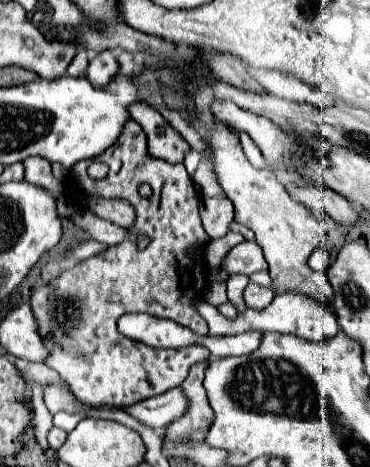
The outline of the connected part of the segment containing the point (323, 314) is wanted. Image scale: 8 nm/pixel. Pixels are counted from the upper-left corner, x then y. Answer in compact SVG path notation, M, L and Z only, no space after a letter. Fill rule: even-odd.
M299 293L275 295L275 299L271 301L269 307L265 307L261 311L245 309L235 319L223 317L217 311L217 307L209 305L205 299L199 299L199 313L207 321L209 335L213 335L213 337L229 337L229 335L239 335L239 333L247 333L247 331L261 331L261 333L271 331L271 333L281 333L281 335L297 335L301 339L315 341L315 343L325 343L327 339L335 337L339 331L335 313L331 313L323 305L317 305L317 301L309 301L307 297L299 297Z

